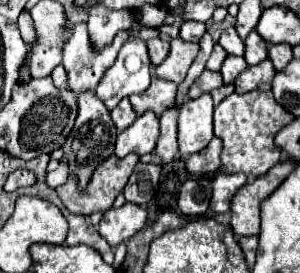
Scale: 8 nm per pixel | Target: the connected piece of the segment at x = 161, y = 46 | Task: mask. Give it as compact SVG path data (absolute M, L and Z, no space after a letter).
M159 38L147 40L147 48L149 48L149 58L151 58L153 66L159 66L169 54L169 42L163 42Z

